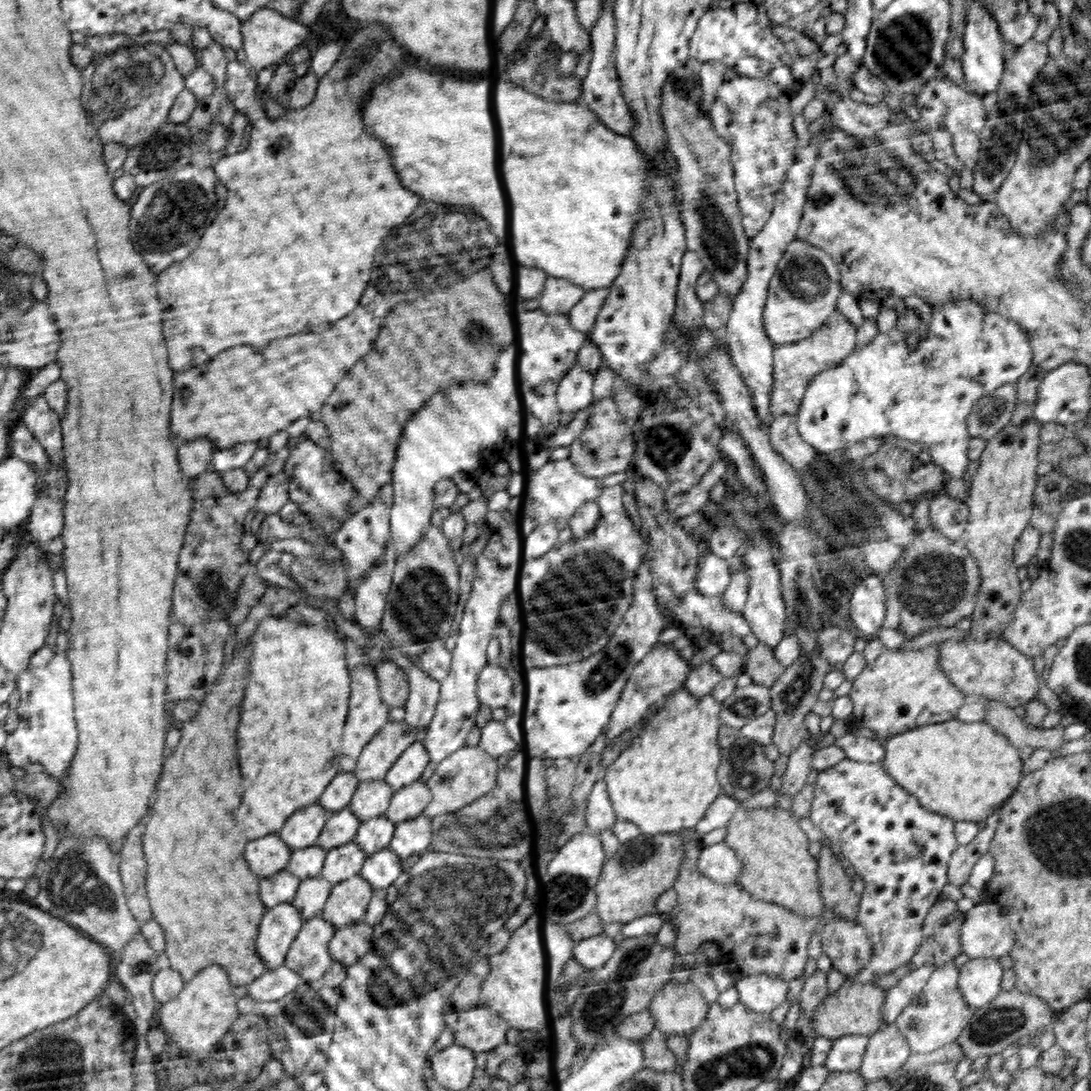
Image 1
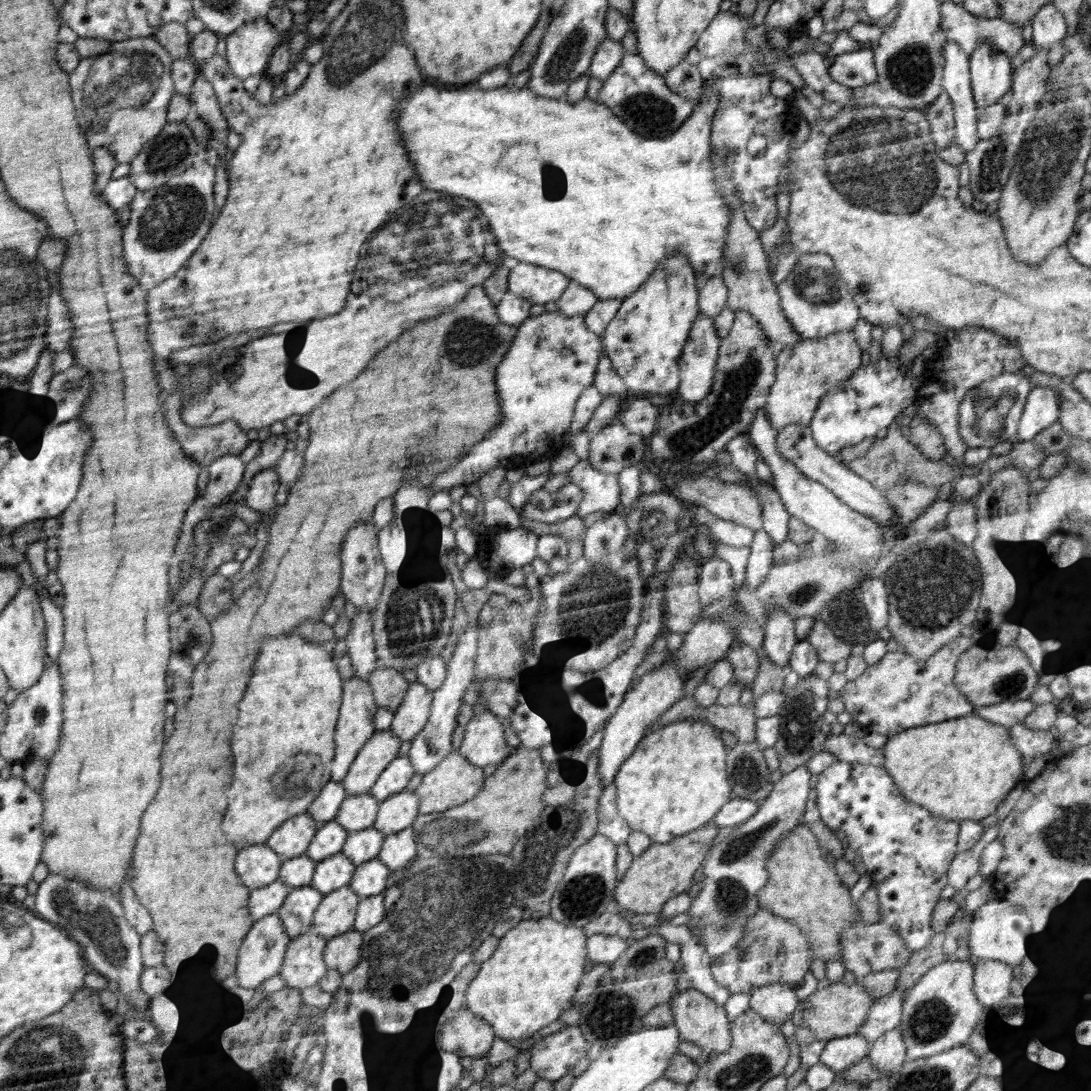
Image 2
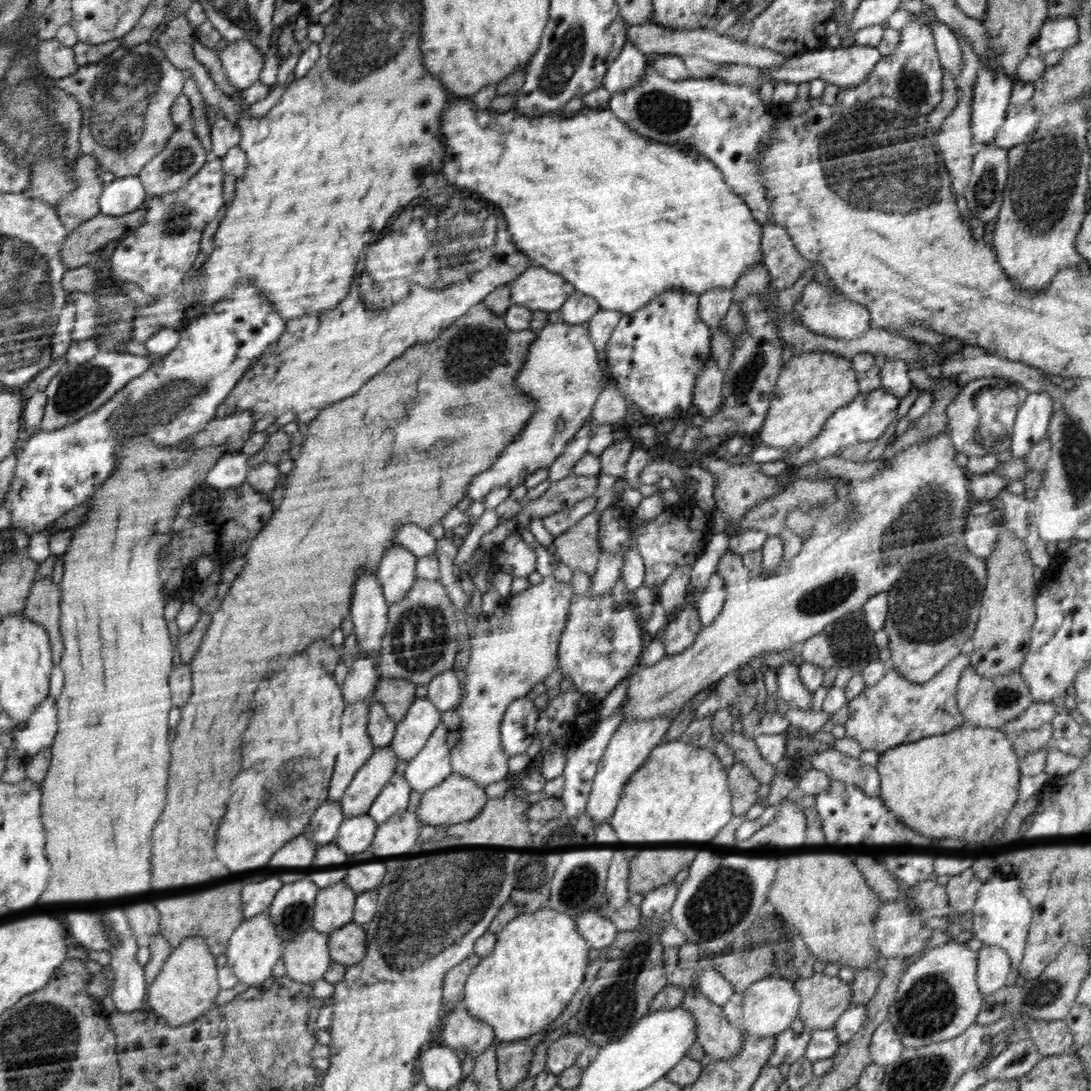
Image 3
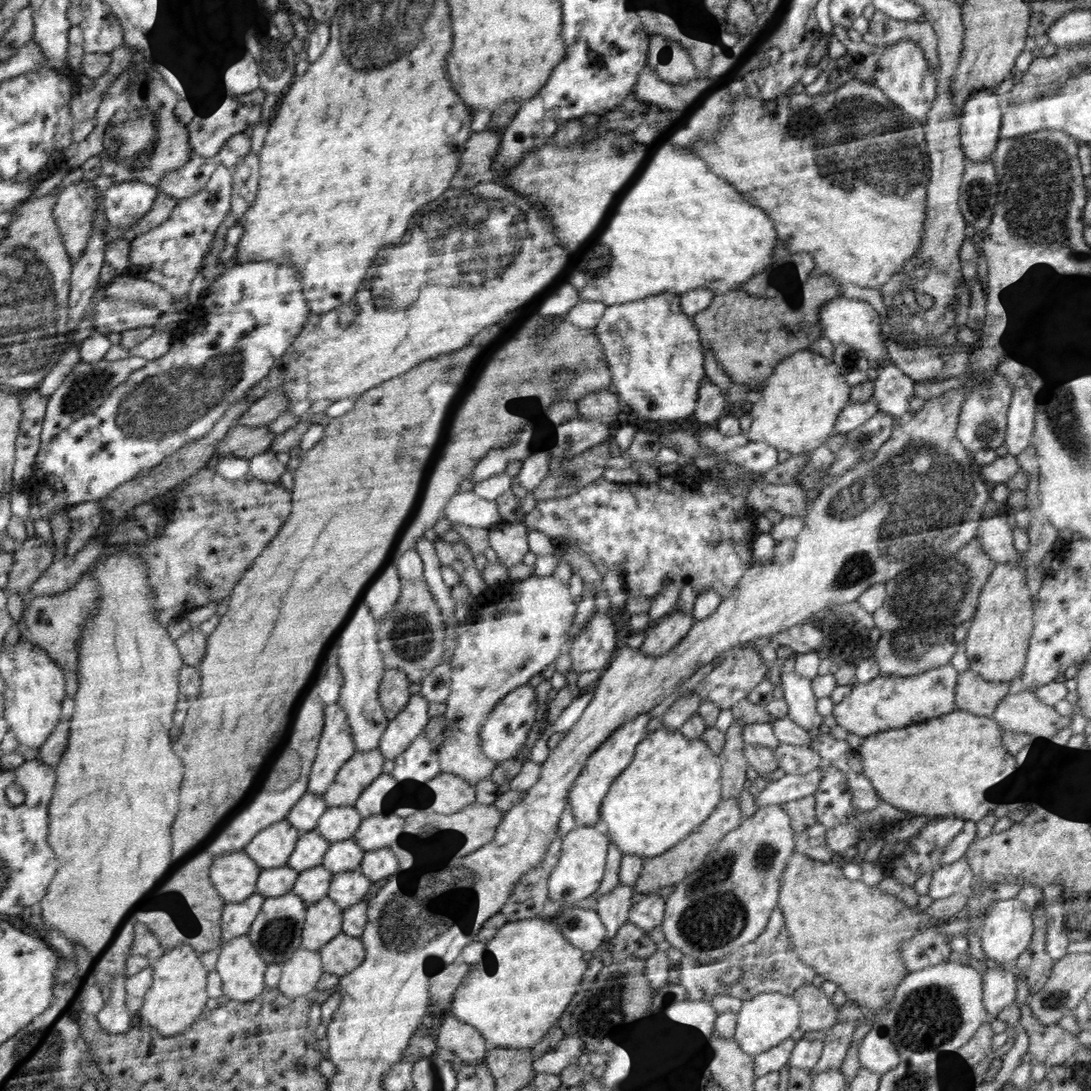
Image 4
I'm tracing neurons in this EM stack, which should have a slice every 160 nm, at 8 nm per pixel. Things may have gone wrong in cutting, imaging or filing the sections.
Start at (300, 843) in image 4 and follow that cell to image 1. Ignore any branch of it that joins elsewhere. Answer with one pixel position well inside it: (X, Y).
(341, 829)

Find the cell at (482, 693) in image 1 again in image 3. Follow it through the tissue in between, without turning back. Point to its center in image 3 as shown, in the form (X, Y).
(519, 730)

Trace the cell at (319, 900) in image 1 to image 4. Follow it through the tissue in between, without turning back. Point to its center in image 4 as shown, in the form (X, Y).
(276, 933)

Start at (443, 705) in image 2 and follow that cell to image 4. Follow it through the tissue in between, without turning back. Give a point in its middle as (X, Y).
(419, 765)

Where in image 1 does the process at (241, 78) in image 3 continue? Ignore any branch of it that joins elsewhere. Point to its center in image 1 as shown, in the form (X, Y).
(268, 37)

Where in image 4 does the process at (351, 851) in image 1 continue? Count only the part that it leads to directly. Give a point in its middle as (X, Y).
(314, 884)

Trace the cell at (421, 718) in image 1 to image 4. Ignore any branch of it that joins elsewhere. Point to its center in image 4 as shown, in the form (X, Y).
(404, 731)

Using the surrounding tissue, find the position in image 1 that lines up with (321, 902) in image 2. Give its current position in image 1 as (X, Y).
(330, 902)

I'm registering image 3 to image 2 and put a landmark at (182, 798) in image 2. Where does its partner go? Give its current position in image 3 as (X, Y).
(183, 812)

